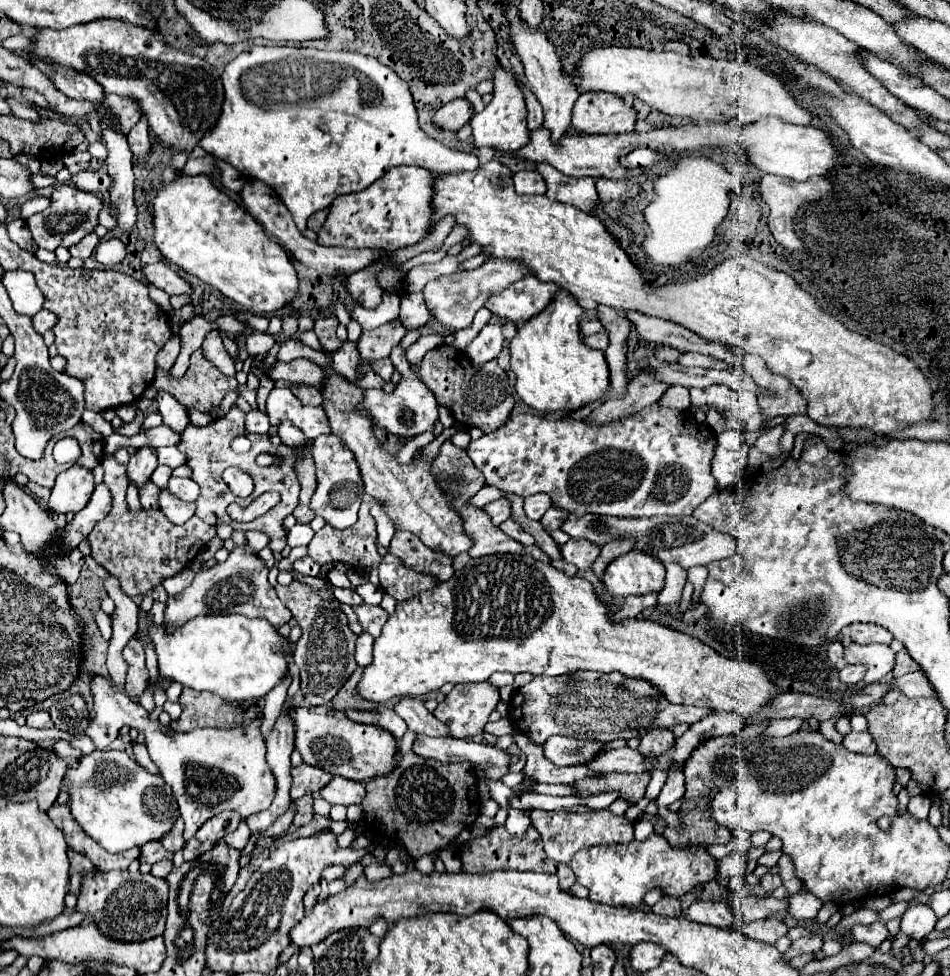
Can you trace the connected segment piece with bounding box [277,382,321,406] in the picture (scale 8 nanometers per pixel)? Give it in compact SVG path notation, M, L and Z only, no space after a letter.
M277 382L277 386L287 386L301 402L305 402L309 406L321 404L321 392L313 386L293 386L293 382Z

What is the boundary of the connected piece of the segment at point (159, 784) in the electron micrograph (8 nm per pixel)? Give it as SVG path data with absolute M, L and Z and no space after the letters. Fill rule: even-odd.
M95 750L89 756L81 756L79 766L67 770L65 782L71 794L69 806L71 806L73 818L87 832L87 836L91 836L95 842L99 842L109 852L125 852L133 846L143 846L147 842L161 840L163 836L171 832L175 820L179 818L179 806L173 800L173 794L169 786L163 782L163 778L157 774L149 774L143 766L139 766L125 752Z

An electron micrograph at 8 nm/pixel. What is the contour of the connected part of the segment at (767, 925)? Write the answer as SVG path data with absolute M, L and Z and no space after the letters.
M765 918L765 920L757 920L751 924L741 924L739 930L751 938L751 940L759 940L759 942L767 942L767 944L775 944L781 936L787 934L787 924L779 918Z

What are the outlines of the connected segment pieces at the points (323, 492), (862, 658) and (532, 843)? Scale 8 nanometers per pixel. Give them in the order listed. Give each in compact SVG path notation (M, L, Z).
M335 434L317 436L311 442L311 454L315 462L317 474L317 490L311 498L311 508L317 516L325 518L337 530L353 526L357 522L357 510L363 500L363 486L361 486L361 472L357 470L357 462L353 452L343 444L343 440Z
M851 642L849 646L845 646L843 658L847 664L865 664L867 666L866 676L855 687L858 689L879 682L883 676L887 676L893 670L893 650L889 646L881 646L881 644L855 644Z
M533 826L527 828L523 836L511 836L507 828L493 828L487 836L483 838L473 838L465 844L459 846L459 858L463 862L465 872L493 872L493 870L531 870L531 872L543 872L543 874L555 874L559 878L559 888L569 890L571 884L575 882L575 874L567 864L553 862L547 858L543 846L541 846L541 836Z

